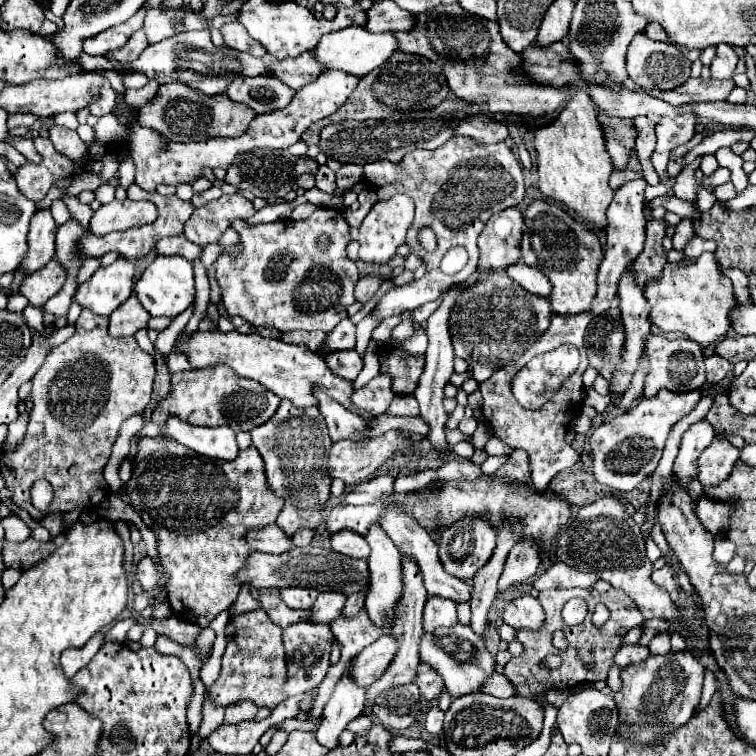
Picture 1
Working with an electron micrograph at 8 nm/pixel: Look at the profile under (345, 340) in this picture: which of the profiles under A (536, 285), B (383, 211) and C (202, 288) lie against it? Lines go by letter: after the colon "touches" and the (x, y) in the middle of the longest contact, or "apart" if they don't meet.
A: apart
B: apart
C: apart

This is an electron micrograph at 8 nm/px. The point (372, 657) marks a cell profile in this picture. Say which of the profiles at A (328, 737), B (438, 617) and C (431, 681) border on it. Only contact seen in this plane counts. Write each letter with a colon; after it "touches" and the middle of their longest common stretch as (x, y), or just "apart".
A: touches (353, 678)
B: apart
C: apart

